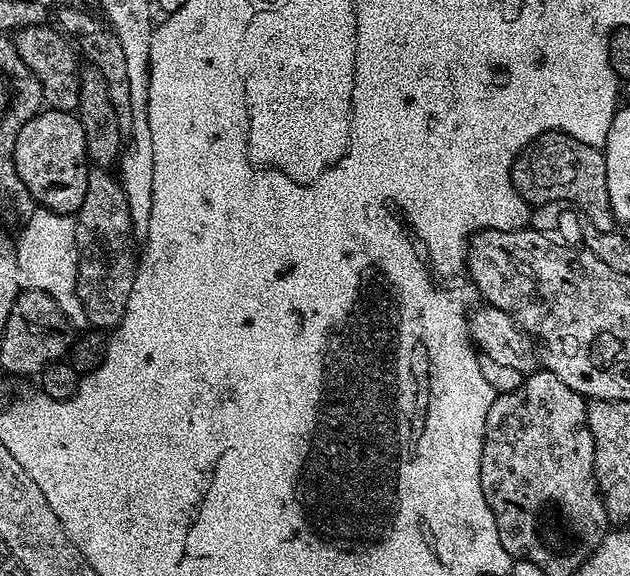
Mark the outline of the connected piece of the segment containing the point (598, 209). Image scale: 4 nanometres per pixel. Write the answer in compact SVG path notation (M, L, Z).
M542 132L530 139L513 162L513 187L530 205L544 206L564 202L583 213L595 230L614 231L613 211L609 208L605 153L562 132Z

